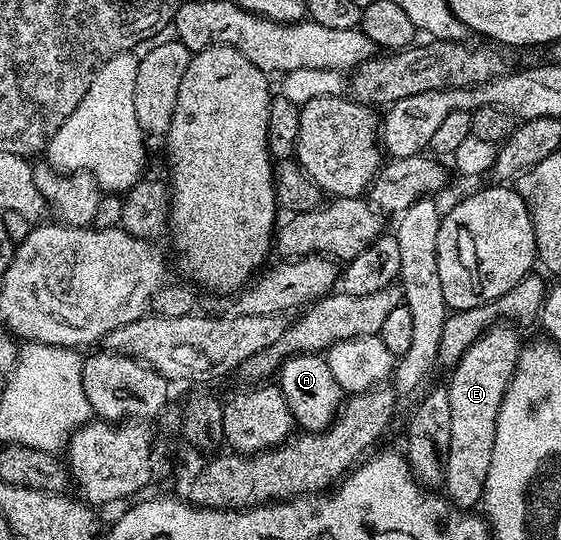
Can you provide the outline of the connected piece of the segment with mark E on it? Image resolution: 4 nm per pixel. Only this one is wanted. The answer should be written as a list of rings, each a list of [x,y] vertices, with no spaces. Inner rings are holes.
[[[510,324],[491,326],[449,371],[446,391],[452,408],[452,441],[446,457],[444,494],[462,512],[477,507],[482,500],[488,464],[492,462],[492,440],[496,440],[496,416],[518,363],[520,341],[514,329]]]

